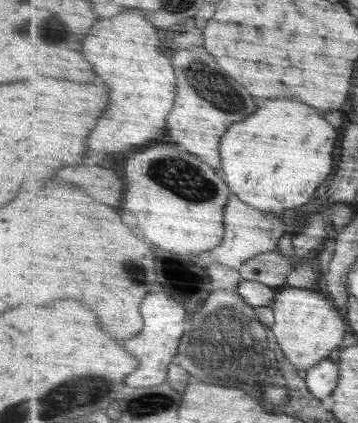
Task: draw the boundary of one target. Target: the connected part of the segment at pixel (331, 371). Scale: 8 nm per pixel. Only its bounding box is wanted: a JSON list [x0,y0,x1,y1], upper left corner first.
[307,358,341,402]

